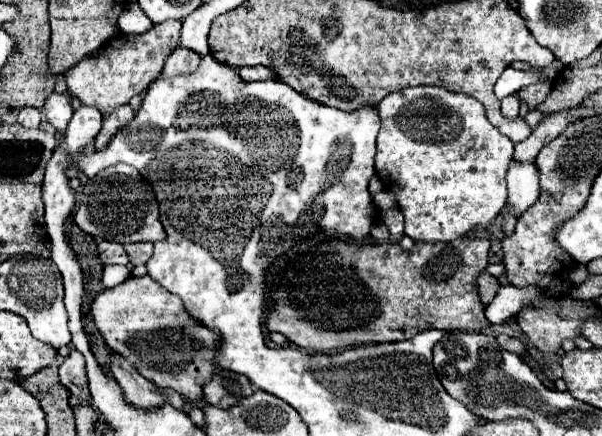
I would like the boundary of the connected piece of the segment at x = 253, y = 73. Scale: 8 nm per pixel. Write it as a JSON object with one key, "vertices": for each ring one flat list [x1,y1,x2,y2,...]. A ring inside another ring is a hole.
{"vertices":[[239,67,237,75,243,81,263,81,263,79,273,79,273,73,265,67]]}

